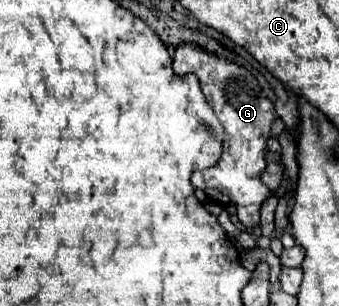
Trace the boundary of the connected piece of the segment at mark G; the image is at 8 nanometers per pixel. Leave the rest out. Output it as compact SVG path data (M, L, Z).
M191 44L177 46L173 58L173 70L179 74L197 76L207 102L215 110L225 130L221 160L213 168L195 172L191 176L191 184L207 192L219 204L225 206L233 204L237 208L239 222L245 224L247 228L255 228L259 224L259 210L263 202L273 196L271 190L261 182L261 174L265 168L263 152L267 148L271 124L277 118L273 104L261 96L261 88L255 76L251 76L245 68L221 60L215 54L201 50L199 46L191 46Z

